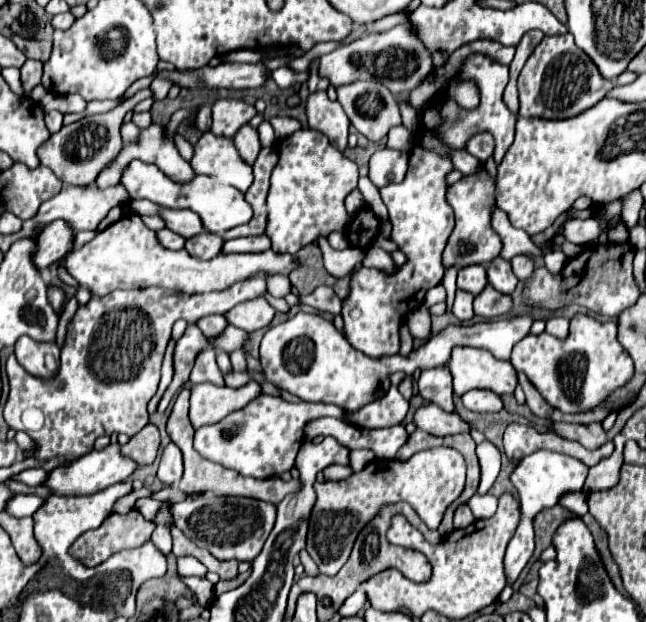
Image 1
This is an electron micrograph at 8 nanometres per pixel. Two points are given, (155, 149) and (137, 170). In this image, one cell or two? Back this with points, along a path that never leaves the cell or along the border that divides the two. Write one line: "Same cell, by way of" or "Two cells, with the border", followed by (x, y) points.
Two cells, with the border (119, 184), (124, 169), (135, 160), (156, 164), (168, 177), (171, 177), (171, 180), (177, 180), (180, 183), (192, 182), (197, 175)

